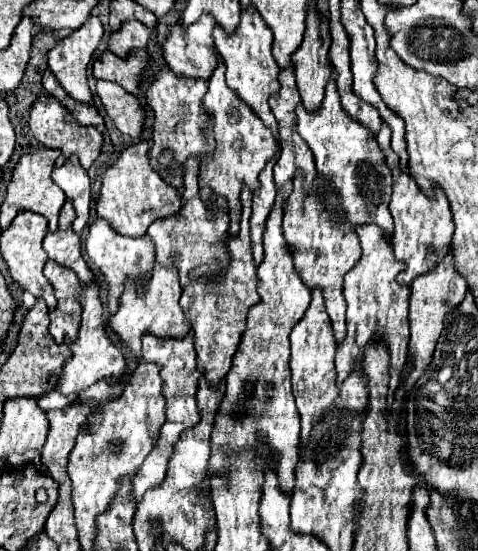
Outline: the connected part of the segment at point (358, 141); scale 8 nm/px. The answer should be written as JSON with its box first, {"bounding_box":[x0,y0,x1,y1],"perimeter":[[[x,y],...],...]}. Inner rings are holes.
{"bounding_box":[296,69,394,231],"perimeter":[[[332,69],[330,81],[324,91],[324,101],[318,111],[308,111],[302,103],[296,107],[298,115],[298,133],[300,137],[310,145],[316,167],[320,175],[330,177],[330,187],[338,193],[340,209],[346,213],[346,221],[352,223],[352,227],[364,225],[364,223],[376,223],[382,225],[384,231],[392,231],[394,221],[388,211],[390,193],[392,193],[392,171],[386,165],[386,157],[382,149],[376,143],[376,135],[346,115],[346,111],[340,105],[338,99],[338,87],[336,87],[338,73]],[[366,183],[366,191],[364,191]]]}

